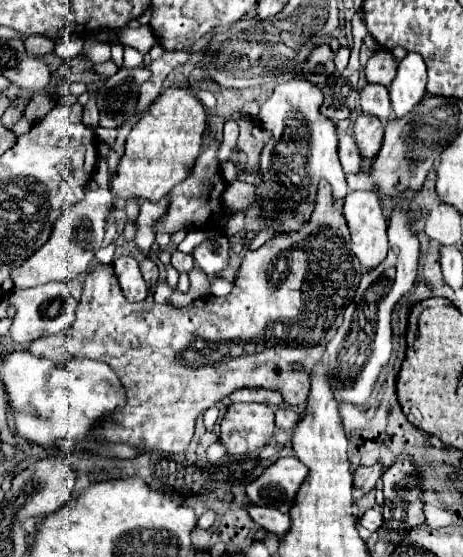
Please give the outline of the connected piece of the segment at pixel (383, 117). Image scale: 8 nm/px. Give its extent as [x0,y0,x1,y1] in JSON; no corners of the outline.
[361,84,391,124]

